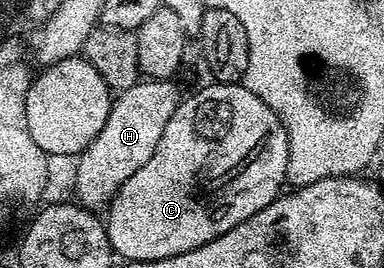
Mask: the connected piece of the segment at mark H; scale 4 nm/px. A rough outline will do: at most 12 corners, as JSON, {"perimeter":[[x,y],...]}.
{"perimeter":[[168,81],[112,99],[77,157],[73,196],[106,209],[153,158],[175,112]]}

